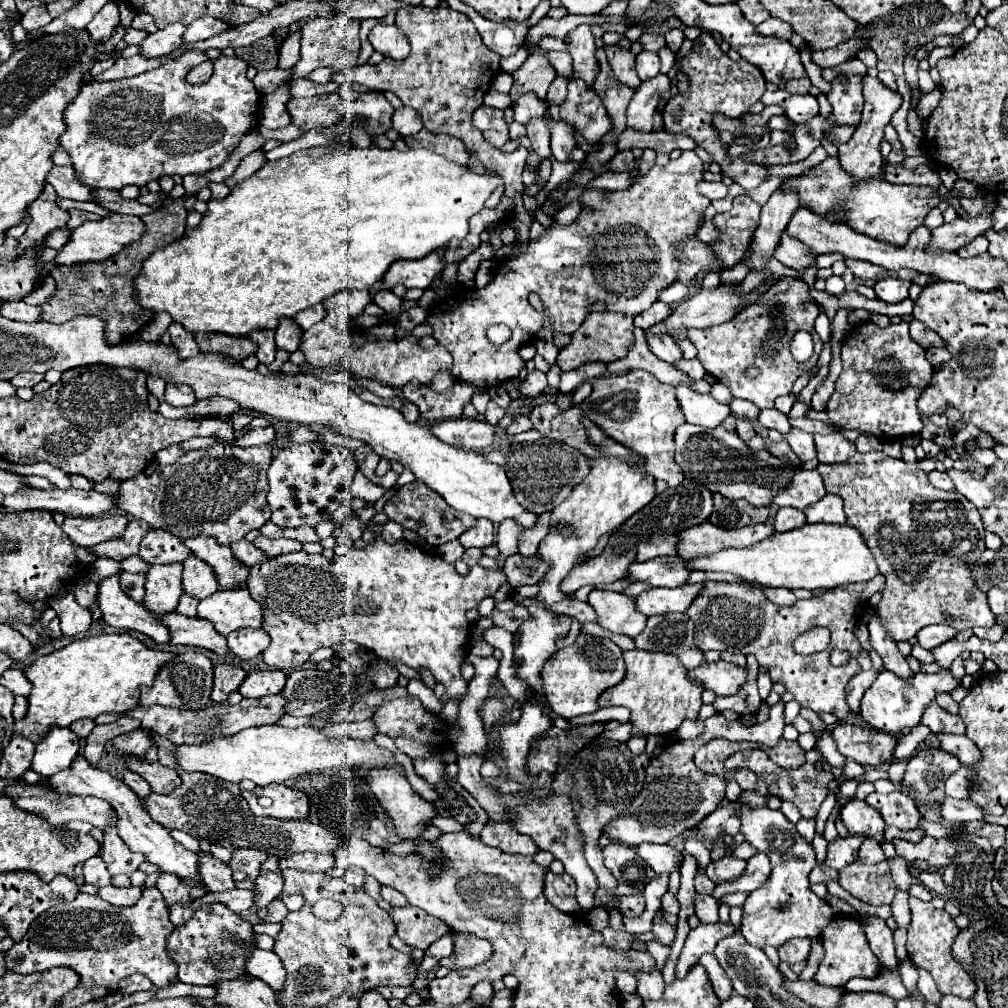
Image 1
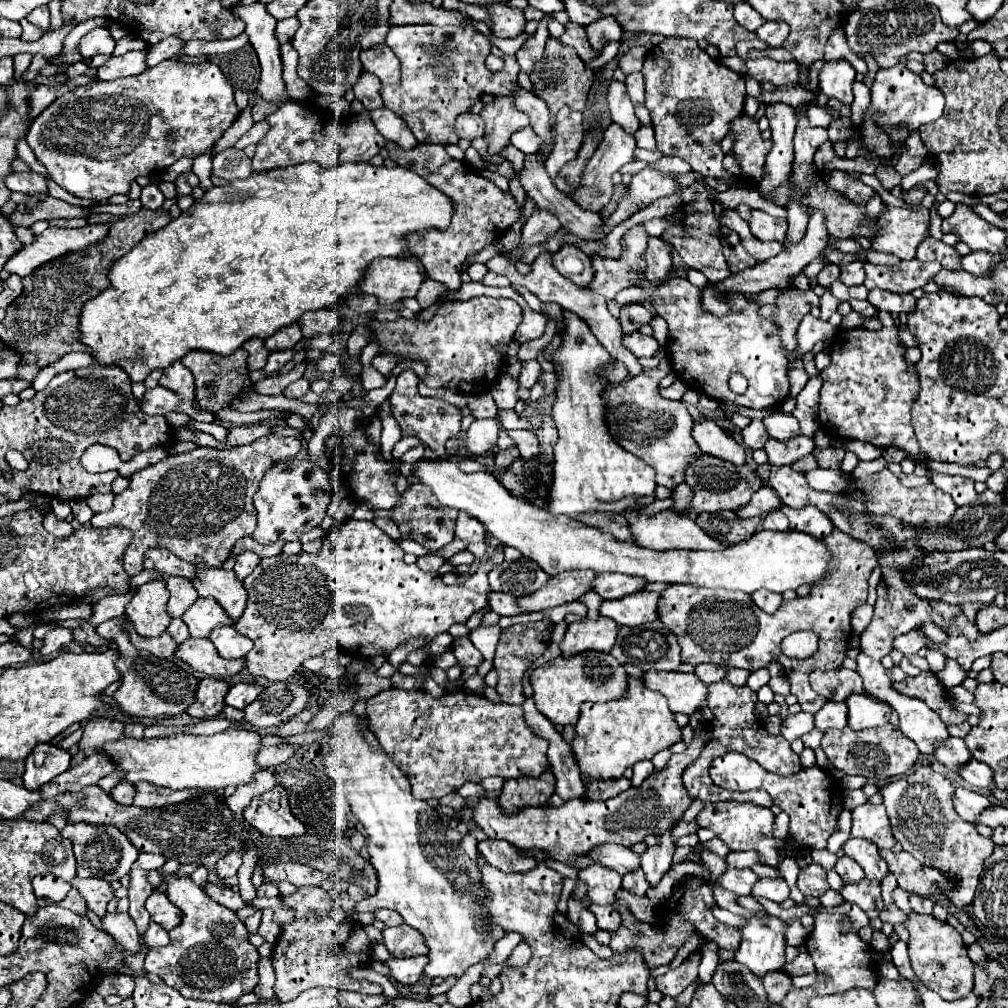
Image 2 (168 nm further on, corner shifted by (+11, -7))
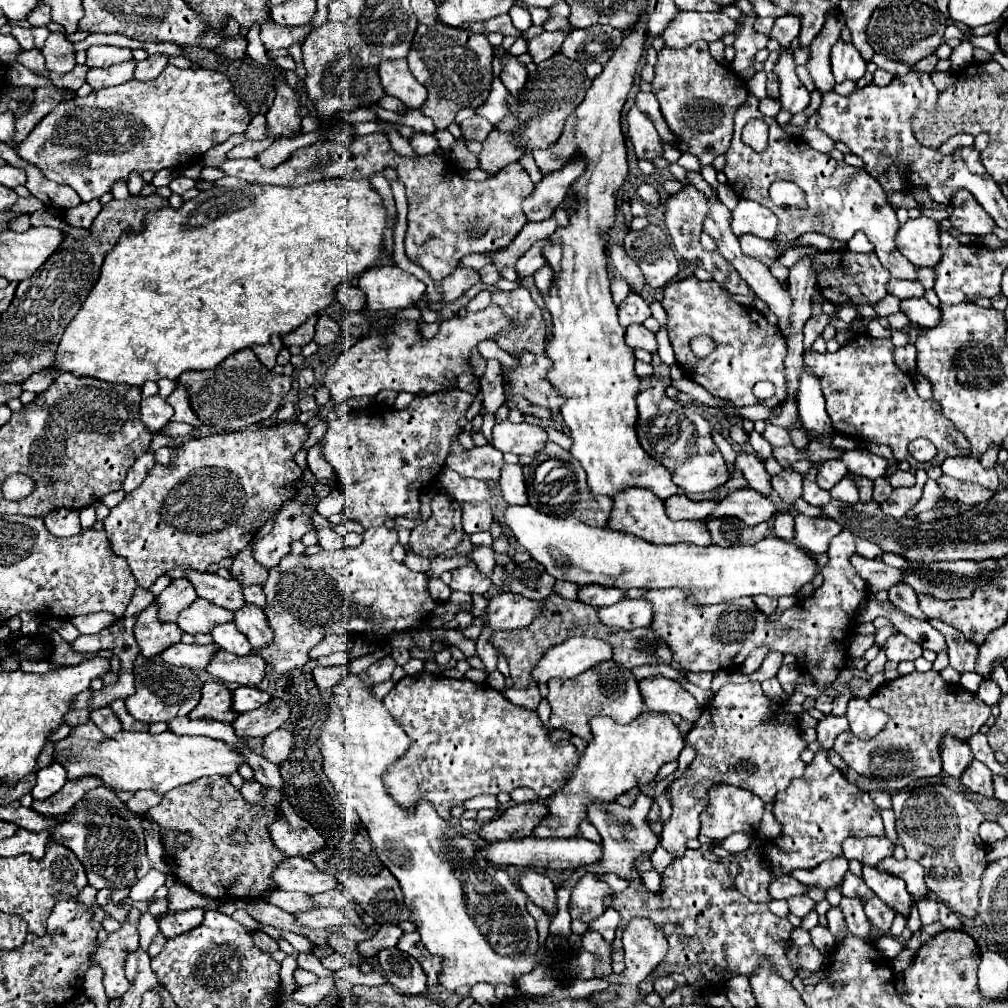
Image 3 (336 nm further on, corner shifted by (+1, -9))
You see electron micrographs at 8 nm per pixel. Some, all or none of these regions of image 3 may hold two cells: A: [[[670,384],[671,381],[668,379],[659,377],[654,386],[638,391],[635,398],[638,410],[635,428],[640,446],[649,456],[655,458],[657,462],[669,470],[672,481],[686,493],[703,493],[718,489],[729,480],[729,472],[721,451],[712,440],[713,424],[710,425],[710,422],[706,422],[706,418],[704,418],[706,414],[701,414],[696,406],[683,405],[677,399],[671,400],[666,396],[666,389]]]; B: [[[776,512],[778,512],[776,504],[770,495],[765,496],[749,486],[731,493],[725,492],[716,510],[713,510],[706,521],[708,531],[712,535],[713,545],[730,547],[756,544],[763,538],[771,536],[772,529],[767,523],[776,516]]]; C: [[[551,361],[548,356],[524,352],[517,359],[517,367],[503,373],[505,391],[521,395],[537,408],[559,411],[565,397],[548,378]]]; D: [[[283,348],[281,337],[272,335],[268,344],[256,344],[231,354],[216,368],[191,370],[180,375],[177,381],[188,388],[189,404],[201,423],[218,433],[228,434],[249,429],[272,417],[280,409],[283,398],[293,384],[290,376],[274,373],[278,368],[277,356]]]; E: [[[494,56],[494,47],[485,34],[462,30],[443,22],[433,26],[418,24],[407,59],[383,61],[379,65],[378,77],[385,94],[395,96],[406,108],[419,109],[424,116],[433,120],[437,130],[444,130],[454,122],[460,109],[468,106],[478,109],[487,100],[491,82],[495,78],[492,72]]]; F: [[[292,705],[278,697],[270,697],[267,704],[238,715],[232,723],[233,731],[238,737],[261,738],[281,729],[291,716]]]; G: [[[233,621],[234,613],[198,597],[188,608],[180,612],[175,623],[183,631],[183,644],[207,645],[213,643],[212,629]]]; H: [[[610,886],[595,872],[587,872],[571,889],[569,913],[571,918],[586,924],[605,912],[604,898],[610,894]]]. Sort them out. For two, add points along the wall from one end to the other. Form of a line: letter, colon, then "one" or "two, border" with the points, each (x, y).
A: one
B: two, border (709, 519), (711, 517), (731, 515), (751, 526), (761, 521), (766, 523)
C: one
D: two, border (251, 348), (255, 356), (273, 371)
E: two, border (407, 59), (409, 71), (426, 89), (426, 97), (419, 108)
F: one
G: two, border (183, 633), (197, 633), (210, 634)
H: one

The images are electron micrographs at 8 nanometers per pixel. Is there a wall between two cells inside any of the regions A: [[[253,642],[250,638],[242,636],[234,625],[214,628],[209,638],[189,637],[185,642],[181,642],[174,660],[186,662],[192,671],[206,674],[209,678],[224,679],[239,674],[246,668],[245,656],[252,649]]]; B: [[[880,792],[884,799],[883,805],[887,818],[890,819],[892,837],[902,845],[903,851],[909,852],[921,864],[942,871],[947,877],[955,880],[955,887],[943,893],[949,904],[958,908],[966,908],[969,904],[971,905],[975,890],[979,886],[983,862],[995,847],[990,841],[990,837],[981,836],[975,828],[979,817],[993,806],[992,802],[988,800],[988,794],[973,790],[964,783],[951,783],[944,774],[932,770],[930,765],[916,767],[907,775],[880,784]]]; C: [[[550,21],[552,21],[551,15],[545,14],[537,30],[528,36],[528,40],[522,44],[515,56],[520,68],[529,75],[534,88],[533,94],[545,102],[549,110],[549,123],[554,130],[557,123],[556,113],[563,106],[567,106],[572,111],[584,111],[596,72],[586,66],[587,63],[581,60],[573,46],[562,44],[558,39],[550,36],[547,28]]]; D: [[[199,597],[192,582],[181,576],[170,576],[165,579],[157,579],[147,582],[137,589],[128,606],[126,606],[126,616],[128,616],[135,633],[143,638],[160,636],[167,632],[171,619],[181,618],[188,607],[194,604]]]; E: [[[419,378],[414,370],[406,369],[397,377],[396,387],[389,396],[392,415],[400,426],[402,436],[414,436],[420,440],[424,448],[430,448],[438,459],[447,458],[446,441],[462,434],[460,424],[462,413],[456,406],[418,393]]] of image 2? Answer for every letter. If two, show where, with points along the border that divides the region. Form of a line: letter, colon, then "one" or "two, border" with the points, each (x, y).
A: two, border (209, 638), (215, 649), (223, 657), (244, 659)
B: two, border (953, 783), (953, 808), (965, 821), (975, 824)
C: two, border (550, 36), (545, 43), (542, 56), (531, 67), (529, 75)
D: two, border (165, 579), (166, 591), (169, 594), (165, 609), (170, 619)
E: one

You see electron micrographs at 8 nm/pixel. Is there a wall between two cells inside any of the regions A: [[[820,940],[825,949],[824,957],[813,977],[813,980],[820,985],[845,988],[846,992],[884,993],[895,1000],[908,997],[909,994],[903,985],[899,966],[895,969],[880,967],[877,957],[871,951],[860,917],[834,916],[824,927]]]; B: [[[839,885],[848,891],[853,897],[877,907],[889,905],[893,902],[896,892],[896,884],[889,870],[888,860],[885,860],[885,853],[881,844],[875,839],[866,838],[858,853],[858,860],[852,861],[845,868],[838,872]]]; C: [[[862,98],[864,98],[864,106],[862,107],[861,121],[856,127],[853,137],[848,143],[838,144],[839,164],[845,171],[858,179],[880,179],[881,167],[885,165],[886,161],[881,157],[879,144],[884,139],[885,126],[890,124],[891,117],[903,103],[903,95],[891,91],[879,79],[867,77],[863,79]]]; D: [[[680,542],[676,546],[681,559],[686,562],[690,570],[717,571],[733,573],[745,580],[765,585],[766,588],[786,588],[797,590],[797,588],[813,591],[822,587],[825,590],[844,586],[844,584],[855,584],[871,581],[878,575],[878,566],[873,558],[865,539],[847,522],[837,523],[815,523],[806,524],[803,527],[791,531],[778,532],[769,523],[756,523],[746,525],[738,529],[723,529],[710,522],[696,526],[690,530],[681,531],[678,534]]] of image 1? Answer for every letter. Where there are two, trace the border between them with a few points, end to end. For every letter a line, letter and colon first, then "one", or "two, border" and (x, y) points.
A: two, border (882, 968), (872, 978), (853, 977), (844, 987)
B: two, border (858, 860), (869, 864), (884, 860)
C: one
D: two, border (777, 531), (772, 537), (764, 538), (748, 547), (727, 547), (710, 556), (686, 562)

